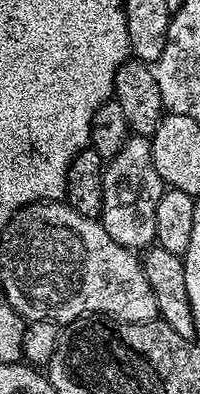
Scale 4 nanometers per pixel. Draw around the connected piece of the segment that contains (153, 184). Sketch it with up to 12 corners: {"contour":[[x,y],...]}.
{"contour":[[129,136],[104,166],[99,220],[122,247],[156,241],[165,191],[152,143]]}

